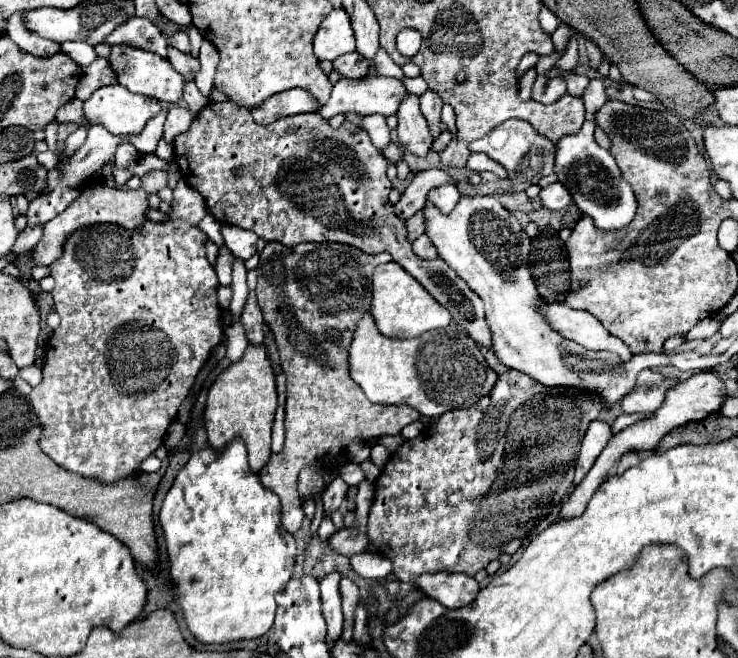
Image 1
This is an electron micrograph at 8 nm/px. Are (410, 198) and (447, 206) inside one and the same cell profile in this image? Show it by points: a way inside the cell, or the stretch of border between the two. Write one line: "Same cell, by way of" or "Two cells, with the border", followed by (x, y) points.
Two cells, with the border (426, 200), (426, 196), (429, 194), (429, 191), (433, 189), (433, 187), (440, 187), (441, 185), (446, 185), (449, 183), (456, 184)

